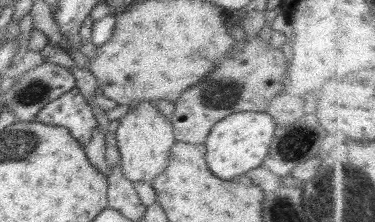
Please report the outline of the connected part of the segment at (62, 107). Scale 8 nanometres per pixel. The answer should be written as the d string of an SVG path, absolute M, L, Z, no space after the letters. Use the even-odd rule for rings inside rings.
M75 86L59 98L48 102L35 118L37 122L67 128L80 144L87 142L97 130L95 110Z

